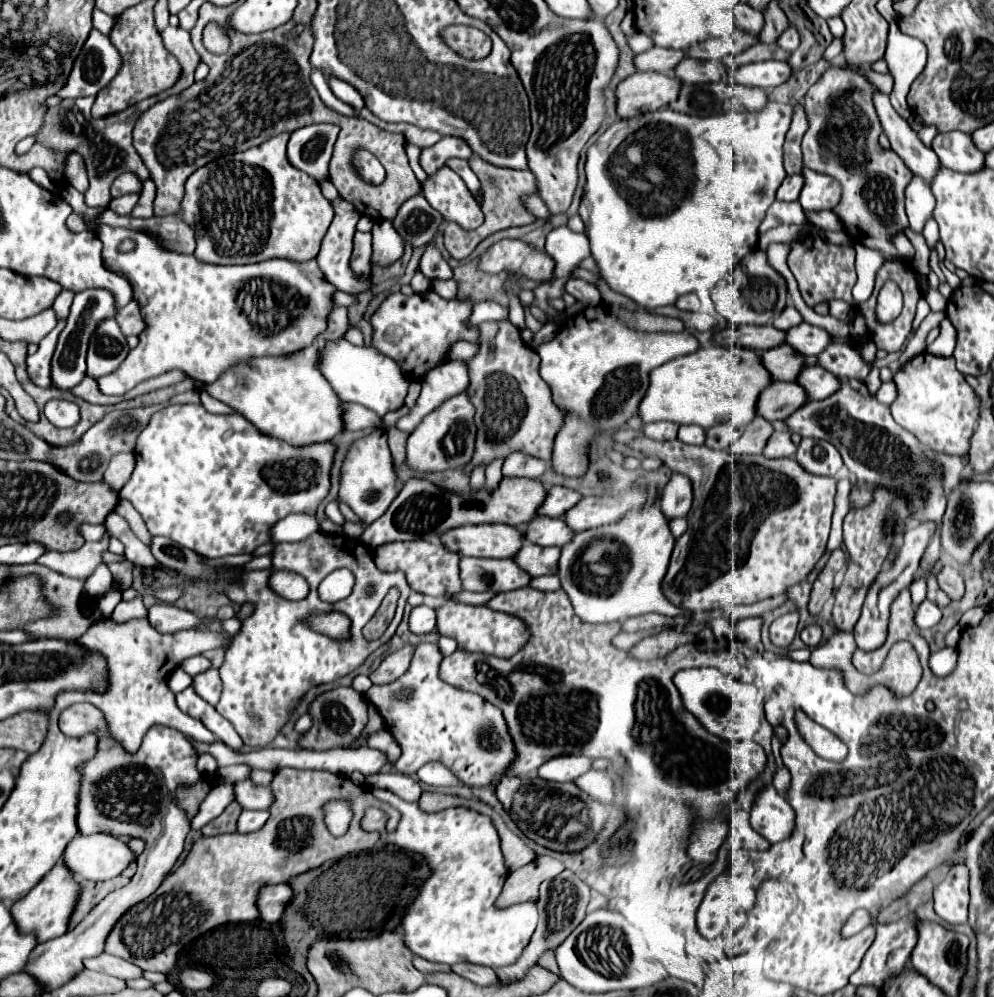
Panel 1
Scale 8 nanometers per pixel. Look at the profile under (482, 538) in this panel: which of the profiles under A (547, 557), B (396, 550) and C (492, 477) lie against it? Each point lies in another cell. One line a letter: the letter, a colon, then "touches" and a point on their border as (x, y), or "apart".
A: touches (518, 550)
B: touches (448, 550)
C: apart

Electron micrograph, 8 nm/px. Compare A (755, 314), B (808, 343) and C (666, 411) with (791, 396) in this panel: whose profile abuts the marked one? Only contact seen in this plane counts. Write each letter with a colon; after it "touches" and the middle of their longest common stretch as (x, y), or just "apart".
A: apart
B: apart
C: touches (759, 395)

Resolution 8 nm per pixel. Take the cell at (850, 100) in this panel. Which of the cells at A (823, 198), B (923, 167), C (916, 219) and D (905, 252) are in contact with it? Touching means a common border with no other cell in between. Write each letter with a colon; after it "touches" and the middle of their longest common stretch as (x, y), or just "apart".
A: touches (829, 176)
B: touches (875, 110)
C: touches (904, 201)
D: touches (896, 245)

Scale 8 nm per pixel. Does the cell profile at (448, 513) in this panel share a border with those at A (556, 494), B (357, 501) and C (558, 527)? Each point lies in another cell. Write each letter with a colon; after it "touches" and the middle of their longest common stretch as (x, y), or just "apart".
A: touches (542, 502)
B: touches (386, 510)
C: touches (528, 522)

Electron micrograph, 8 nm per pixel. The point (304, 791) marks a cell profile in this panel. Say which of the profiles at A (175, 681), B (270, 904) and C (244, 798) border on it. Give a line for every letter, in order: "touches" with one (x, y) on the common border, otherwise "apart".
A: apart
B: touches (258, 893)
C: touches (272, 797)

